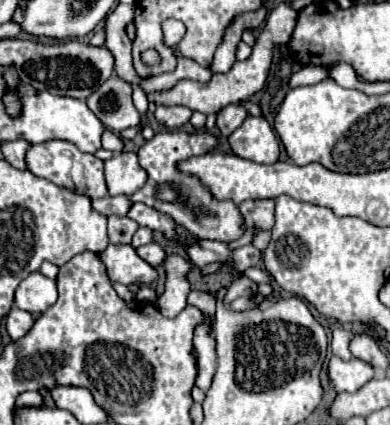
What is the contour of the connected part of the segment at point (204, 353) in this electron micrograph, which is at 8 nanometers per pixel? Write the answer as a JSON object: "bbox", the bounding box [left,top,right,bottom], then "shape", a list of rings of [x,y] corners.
{"bbox":[193,327,217,391],"shape":[[[197,327],[197,335],[193,339],[195,351],[197,351],[197,363],[199,363],[199,377],[197,377],[197,387],[207,391],[211,387],[215,367],[217,367],[217,355],[215,355],[215,343],[213,335],[209,335],[209,327]]]}

